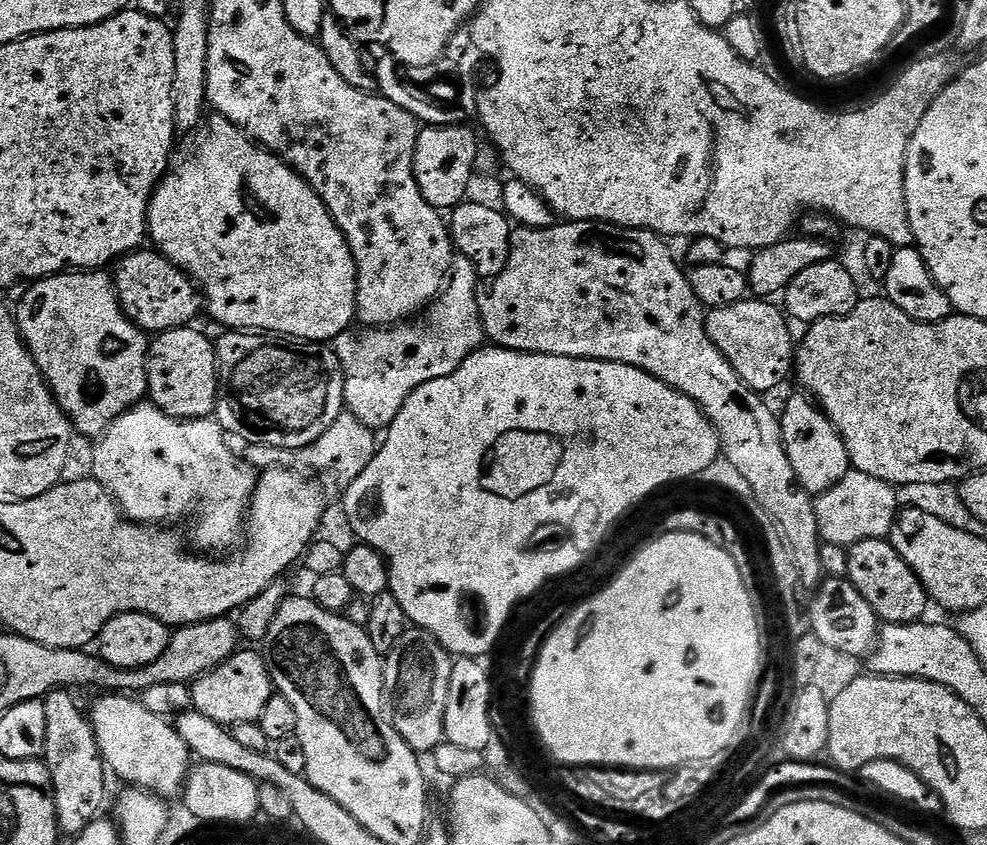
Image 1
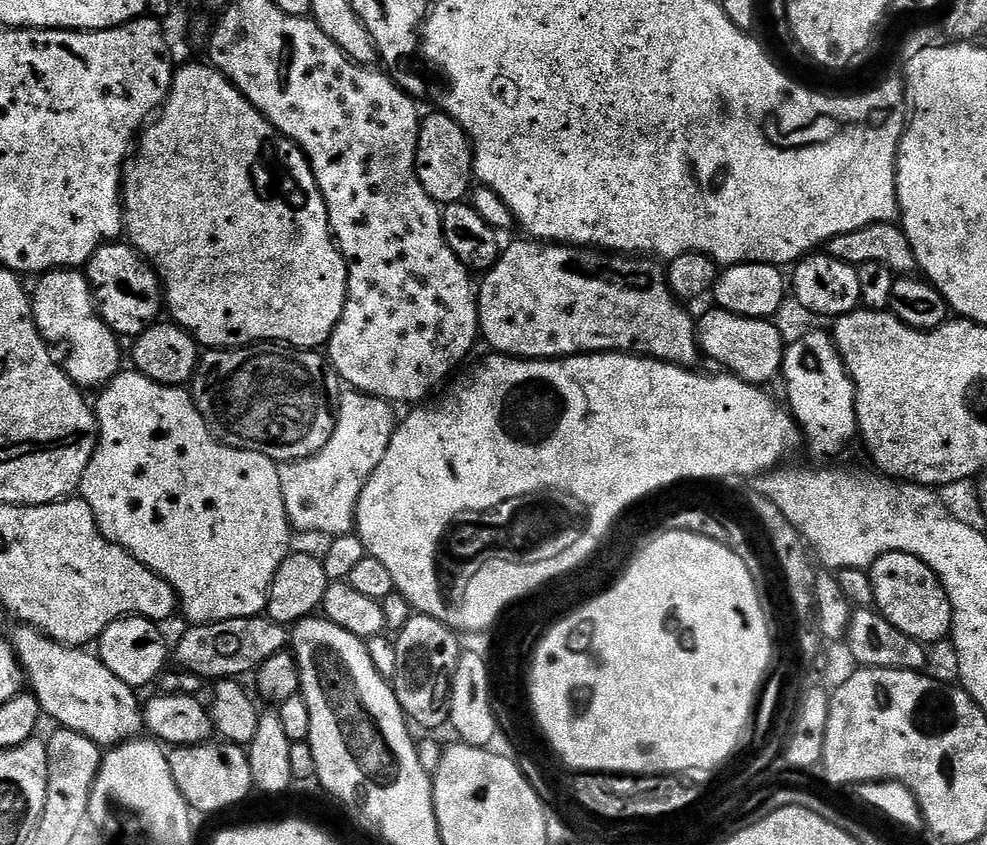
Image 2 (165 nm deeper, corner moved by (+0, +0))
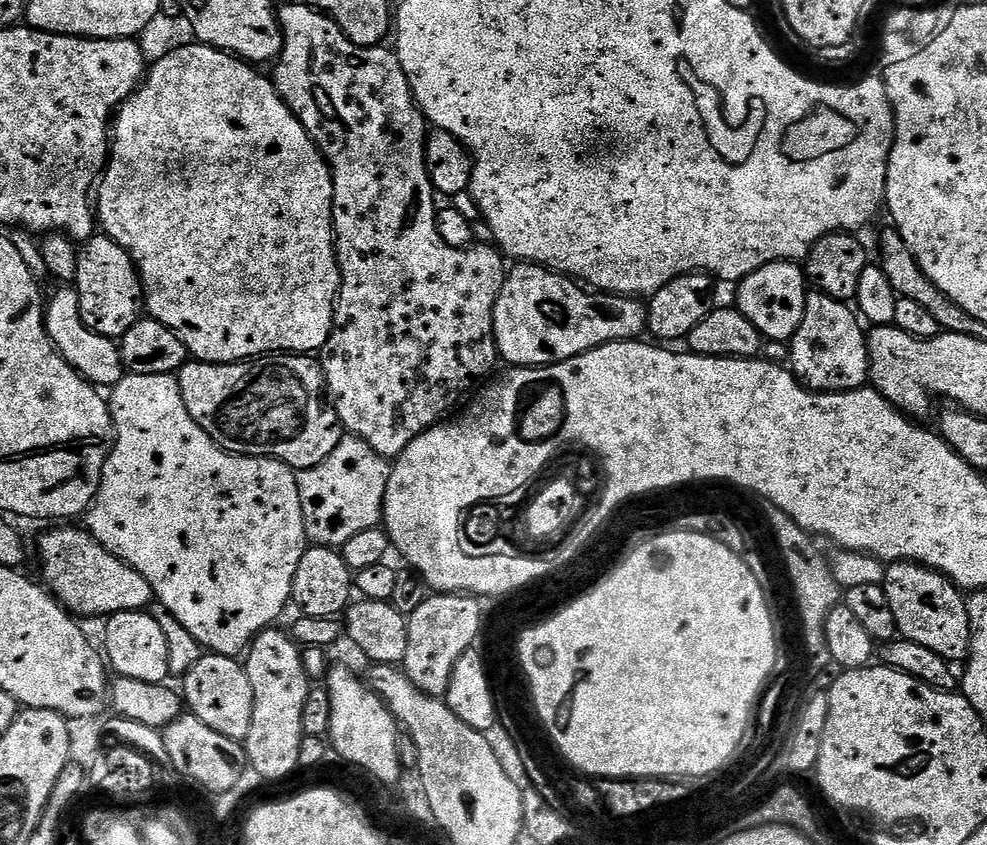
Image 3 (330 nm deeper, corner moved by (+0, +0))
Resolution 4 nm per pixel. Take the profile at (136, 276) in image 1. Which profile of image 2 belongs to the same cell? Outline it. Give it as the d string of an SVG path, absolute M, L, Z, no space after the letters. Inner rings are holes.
M127 242L103 244L94 253L86 265L88 285L92 287L92 299L96 301L96 310L106 322L106 326L115 332L117 337L135 338L142 335L150 325L157 323L159 312L162 312L162 285L155 268Z

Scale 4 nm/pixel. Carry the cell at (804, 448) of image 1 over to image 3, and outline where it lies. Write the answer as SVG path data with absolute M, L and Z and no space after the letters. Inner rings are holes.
M819 290L809 291L802 326L792 335L792 364L790 371L805 388L814 392L849 392L865 387L870 380L868 366L868 338L861 317L843 300L835 300Z

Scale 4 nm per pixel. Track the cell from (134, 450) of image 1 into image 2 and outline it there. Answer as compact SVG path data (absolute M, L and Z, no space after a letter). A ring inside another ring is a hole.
M139 370L131 371L120 371L110 383L99 389L97 396L100 397L94 400L96 422L100 426L100 440L96 443L96 449L90 458L90 466L86 466L86 474L82 474L82 482L78 489L79 499L86 501L90 510L94 510L94 518L107 540L125 548L135 560L142 562L142 566L150 569L155 576L161 576L175 590L179 611L182 616L184 612L189 625L217 624L223 620L261 615L268 607L270 586L282 562L290 555L294 533L283 501L277 461L261 452L232 448L229 444L217 439L196 408L196 402L192 399L192 393L187 387L159 384L146 378Z

